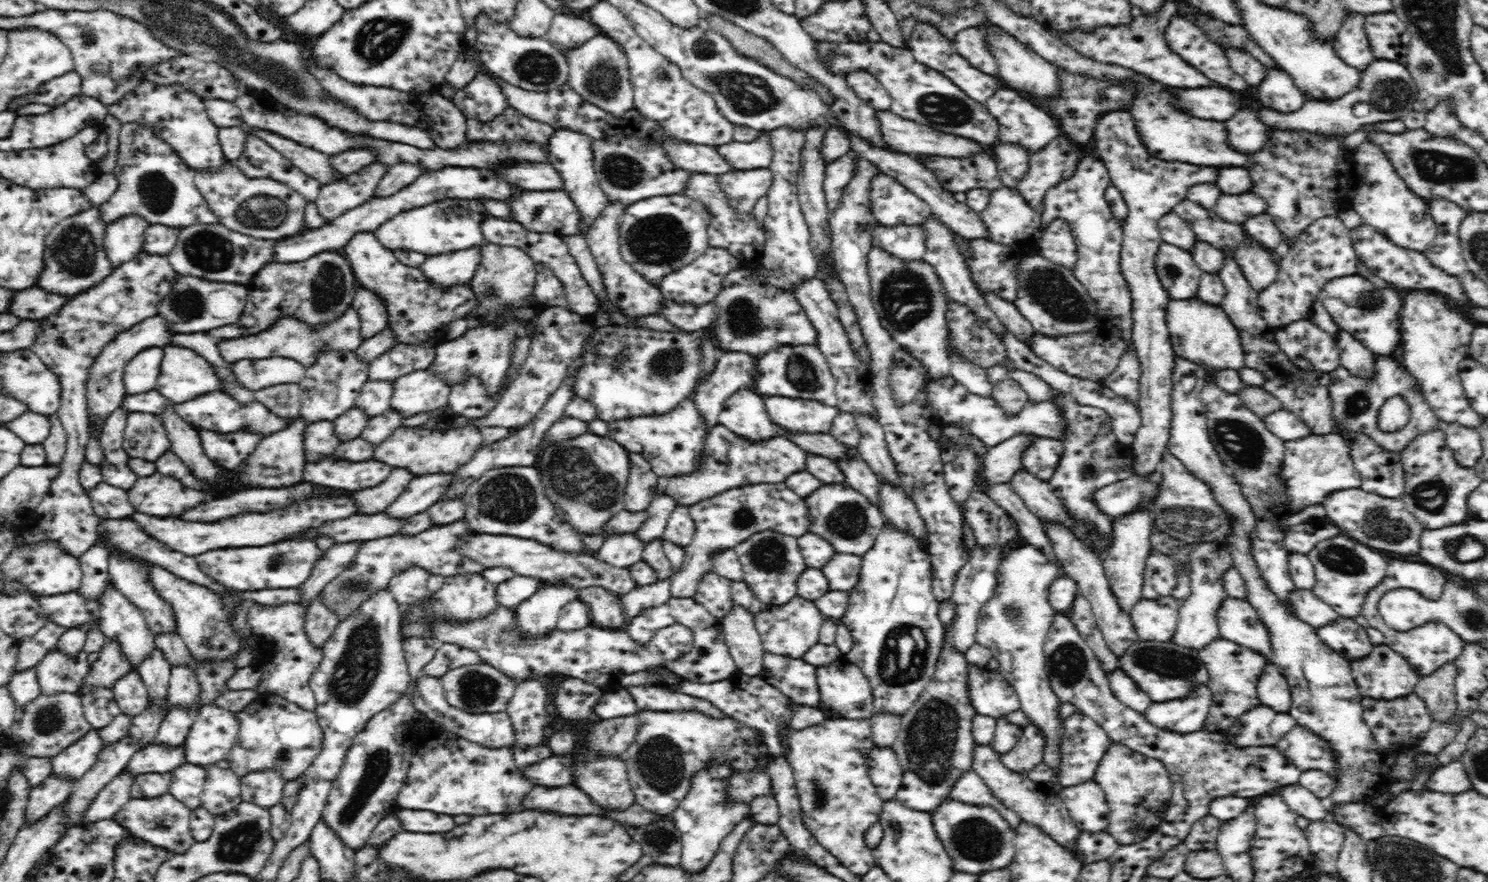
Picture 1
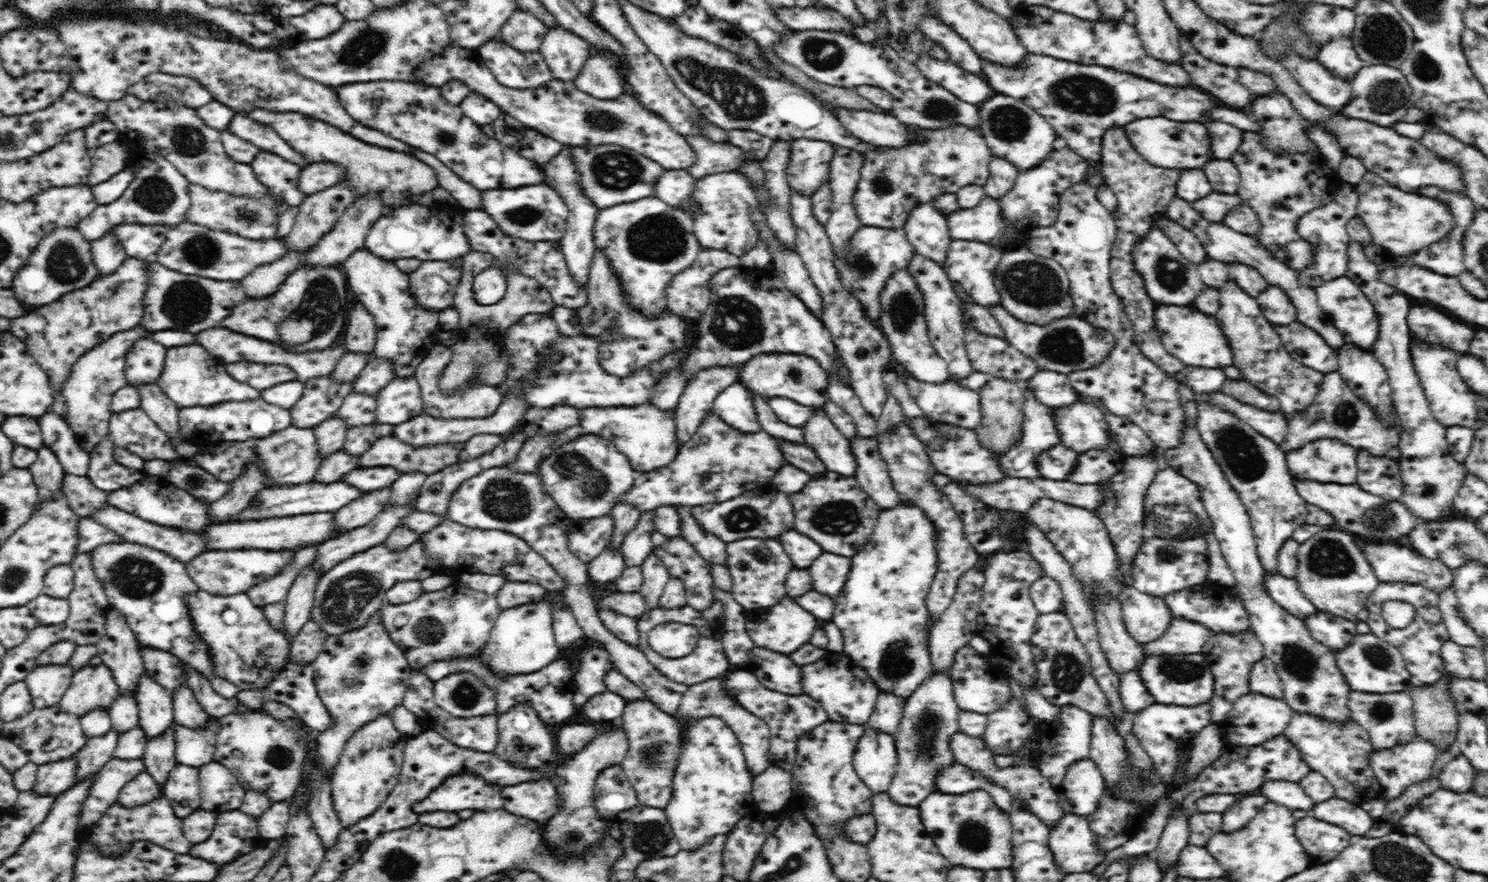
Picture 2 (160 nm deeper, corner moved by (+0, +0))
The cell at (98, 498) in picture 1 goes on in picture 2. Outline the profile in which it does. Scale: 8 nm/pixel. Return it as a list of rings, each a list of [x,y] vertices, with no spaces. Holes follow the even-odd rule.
[[[65,473],[61,489],[68,506],[80,517],[90,517],[107,504],[109,491],[96,488],[87,476]]]

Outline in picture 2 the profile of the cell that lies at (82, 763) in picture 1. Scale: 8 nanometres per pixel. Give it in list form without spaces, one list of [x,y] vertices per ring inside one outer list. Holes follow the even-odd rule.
[[[76,755],[67,760],[33,767],[36,784],[31,790],[34,790],[36,795],[54,797],[75,786],[76,766],[78,766]]]

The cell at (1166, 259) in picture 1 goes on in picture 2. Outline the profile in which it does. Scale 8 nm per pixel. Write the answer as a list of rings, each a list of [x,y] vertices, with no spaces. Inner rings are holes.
[[[1154,226],[1132,250],[1136,272],[1142,275],[1148,297],[1158,305],[1192,306],[1199,293],[1205,288],[1198,273],[1198,266],[1184,258],[1176,245]]]

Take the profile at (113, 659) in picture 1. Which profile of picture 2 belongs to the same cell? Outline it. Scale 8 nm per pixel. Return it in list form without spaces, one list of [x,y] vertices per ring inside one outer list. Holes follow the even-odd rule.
[[[104,663],[87,665],[74,673],[58,705],[81,717],[96,708],[109,709],[118,694],[113,672]]]

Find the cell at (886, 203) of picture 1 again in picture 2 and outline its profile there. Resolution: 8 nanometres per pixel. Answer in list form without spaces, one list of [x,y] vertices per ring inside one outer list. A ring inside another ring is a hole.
[[[907,125],[907,129],[924,141],[912,141],[899,149],[874,146],[861,154],[863,166],[852,202],[864,226],[902,228],[918,204],[931,203],[943,194],[955,194],[959,188],[968,185],[983,186],[988,180],[993,156],[978,129],[964,125],[943,129]]]

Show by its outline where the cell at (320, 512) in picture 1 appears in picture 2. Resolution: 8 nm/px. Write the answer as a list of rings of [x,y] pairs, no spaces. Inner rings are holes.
[[[104,505],[90,516],[92,520],[97,520],[102,526],[112,530],[124,541],[148,545],[156,550],[166,552],[166,554],[176,558],[180,562],[187,563],[195,556],[205,550],[204,529],[198,533],[182,533],[178,529],[170,529],[167,526],[158,526],[152,522],[142,520],[139,516],[124,512],[112,505]]]

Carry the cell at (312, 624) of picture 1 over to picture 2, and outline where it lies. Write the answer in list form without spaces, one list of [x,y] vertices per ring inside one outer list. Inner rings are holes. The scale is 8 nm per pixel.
[[[308,620],[289,643],[288,661],[296,664],[311,664],[323,649],[327,634],[314,622]]]

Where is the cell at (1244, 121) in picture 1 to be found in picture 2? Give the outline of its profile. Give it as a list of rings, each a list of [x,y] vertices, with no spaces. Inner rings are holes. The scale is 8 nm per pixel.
[[[1206,122],[1204,126],[1210,134],[1210,150],[1213,158],[1232,158],[1241,145],[1244,130],[1238,130],[1230,124],[1220,124],[1220,122]]]

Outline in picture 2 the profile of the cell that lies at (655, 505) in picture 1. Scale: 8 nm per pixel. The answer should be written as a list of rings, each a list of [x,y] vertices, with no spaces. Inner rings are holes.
[[[653,510],[642,512],[636,528],[626,534],[619,548],[628,568],[641,566],[653,551],[652,534],[656,532],[653,523],[654,515]]]

